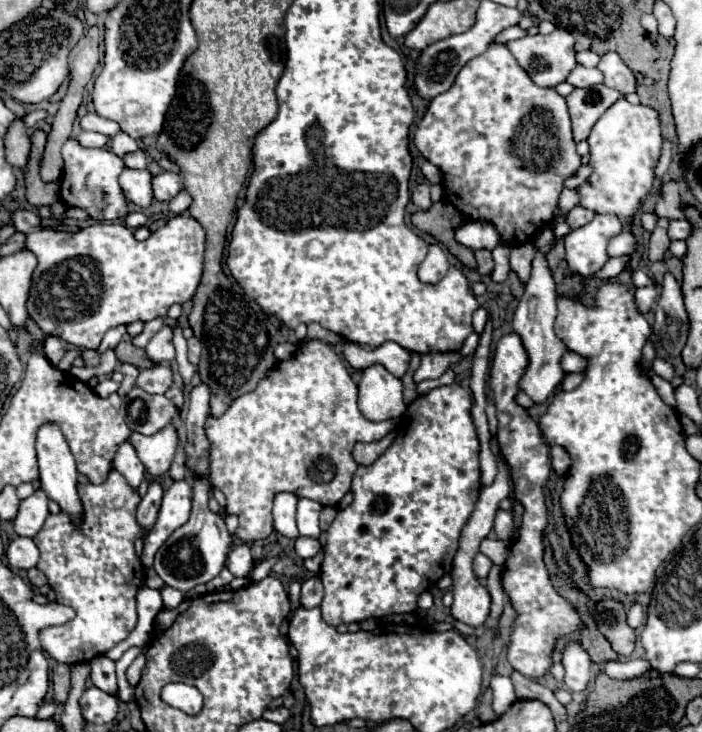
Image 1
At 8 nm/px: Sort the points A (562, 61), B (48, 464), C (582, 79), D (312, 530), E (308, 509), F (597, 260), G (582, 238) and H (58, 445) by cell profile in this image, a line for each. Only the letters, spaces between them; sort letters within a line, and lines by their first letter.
A
B H
C
D E
F G

